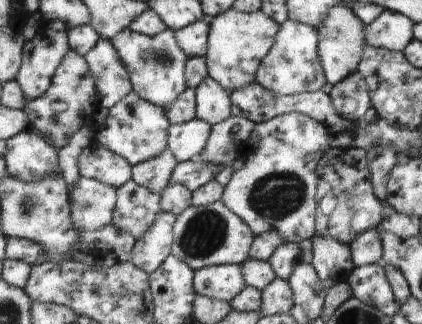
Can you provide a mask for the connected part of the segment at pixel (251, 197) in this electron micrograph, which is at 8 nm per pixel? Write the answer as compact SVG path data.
M285 113L268 121L256 123L252 135L242 145L239 156L233 161L233 174L227 186L224 186L224 196L221 202L236 214L255 235L278 232L287 243L298 244L302 240L311 239L316 224L315 210L319 210L318 202L315 202L315 190L317 190L318 174L315 168L320 164L321 156L329 148L329 134L315 118L311 120L308 114Z

